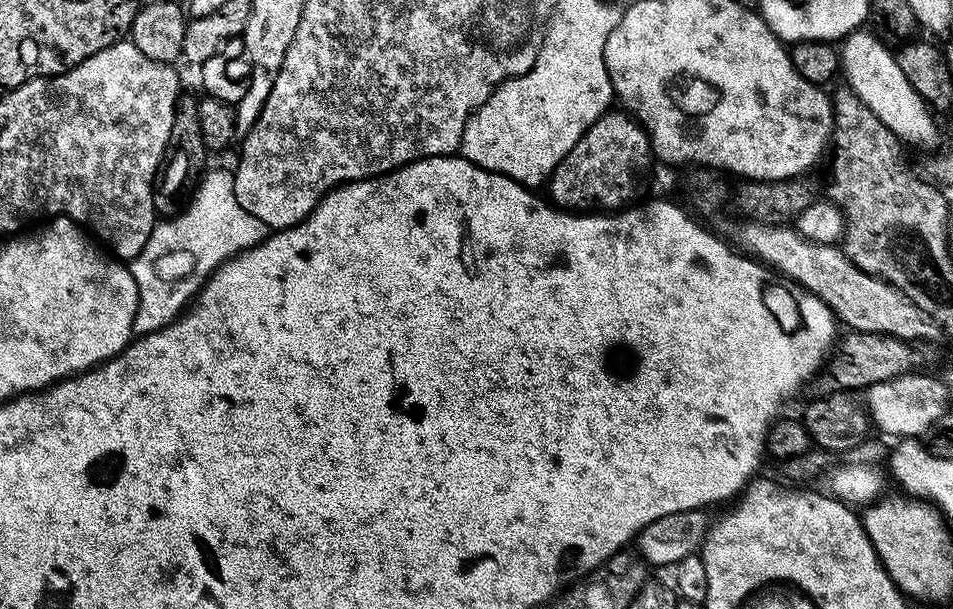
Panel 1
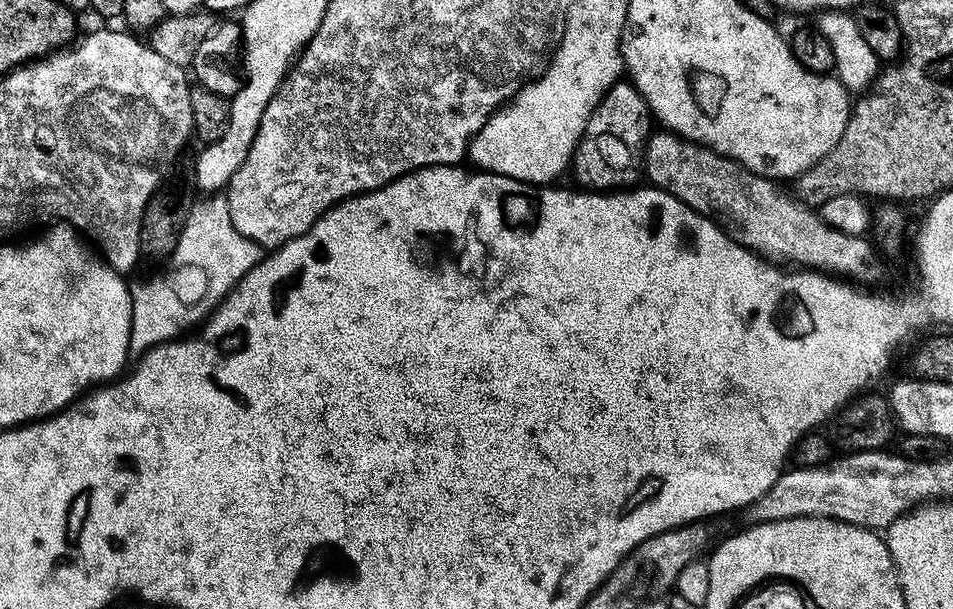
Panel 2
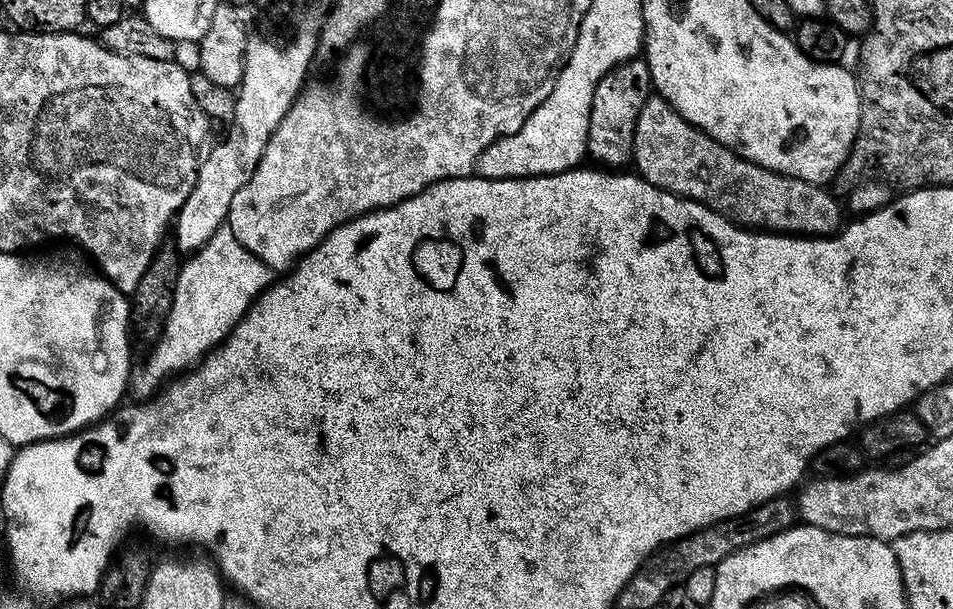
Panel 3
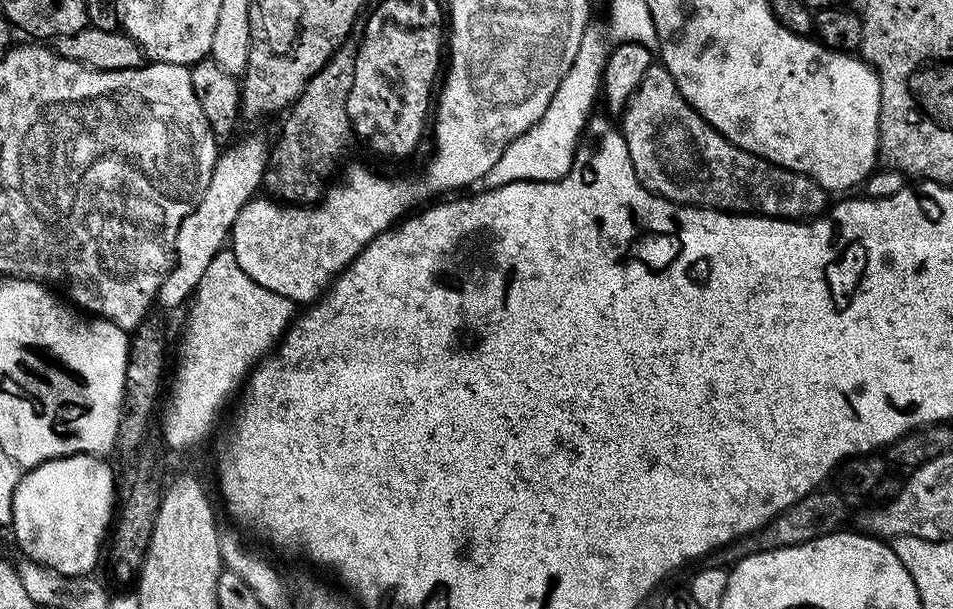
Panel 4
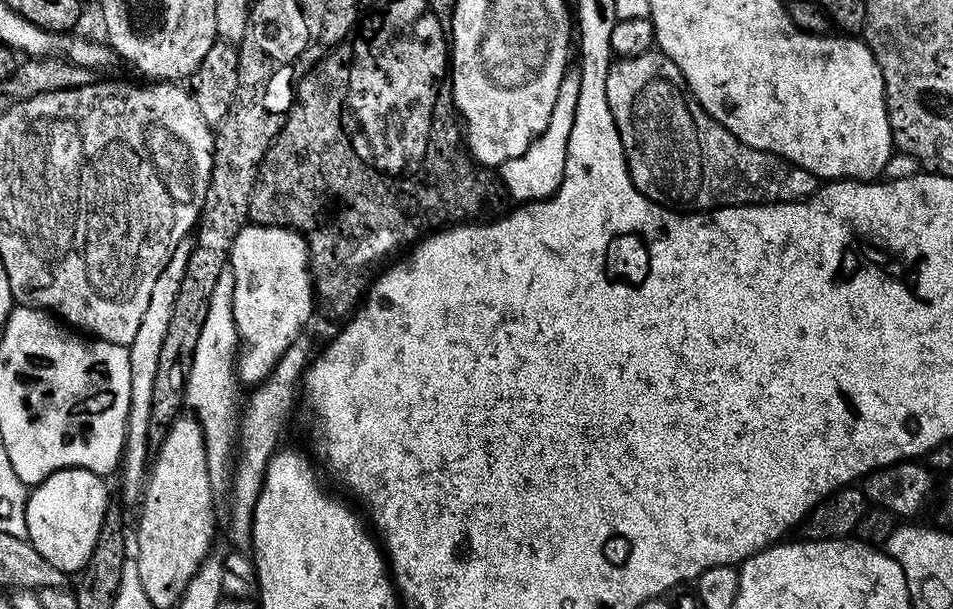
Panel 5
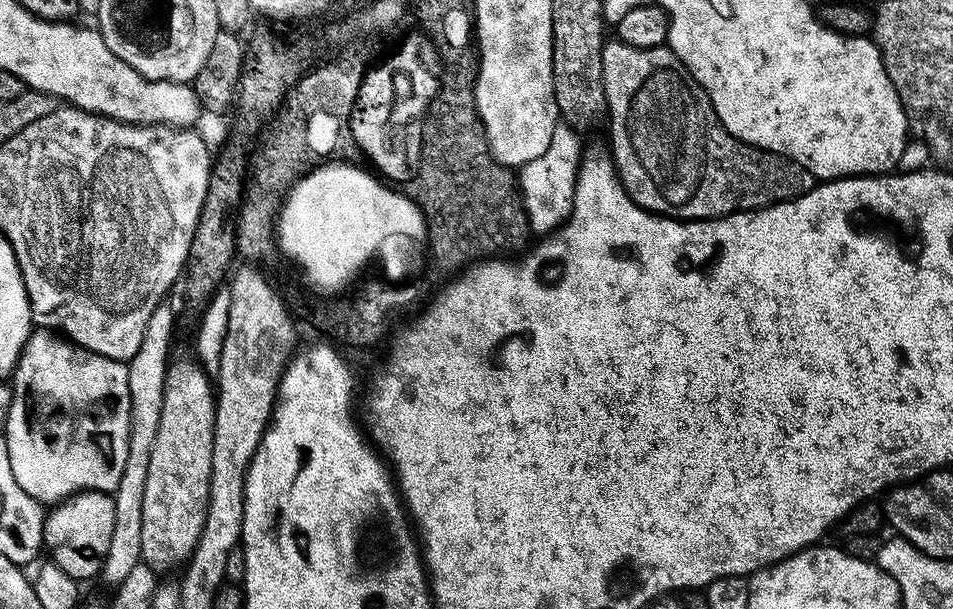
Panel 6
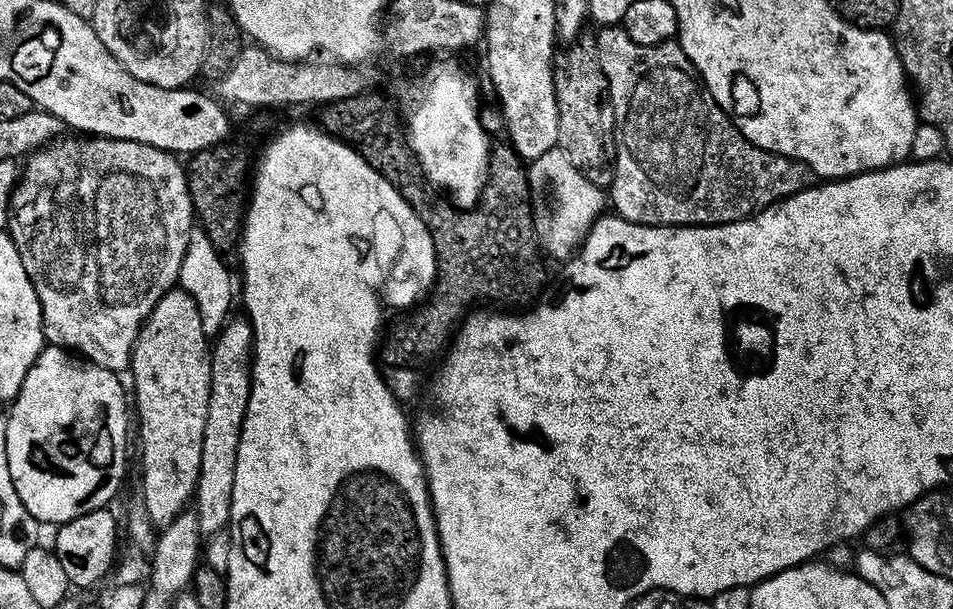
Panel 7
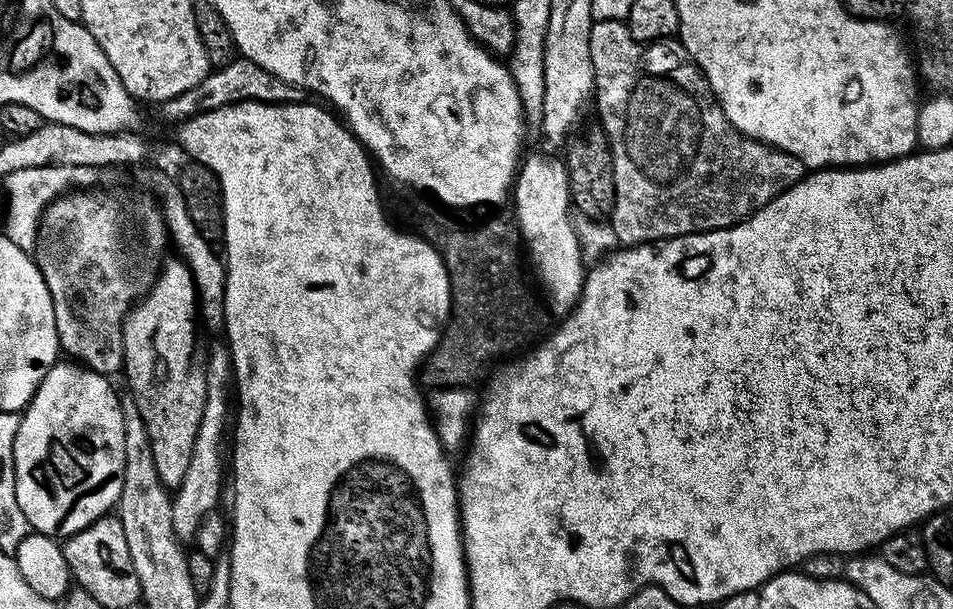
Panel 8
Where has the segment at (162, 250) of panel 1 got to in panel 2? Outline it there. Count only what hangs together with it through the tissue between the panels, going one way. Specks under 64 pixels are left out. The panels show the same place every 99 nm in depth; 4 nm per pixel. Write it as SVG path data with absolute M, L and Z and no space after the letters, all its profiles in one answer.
M216 194L205 200L208 200L205 204L197 203L193 207L186 230L178 238L178 246L163 265L164 272L137 288L135 285L128 343L133 353L149 352L203 325L240 279L262 259L260 245L245 238L238 226L234 226L227 199Z

